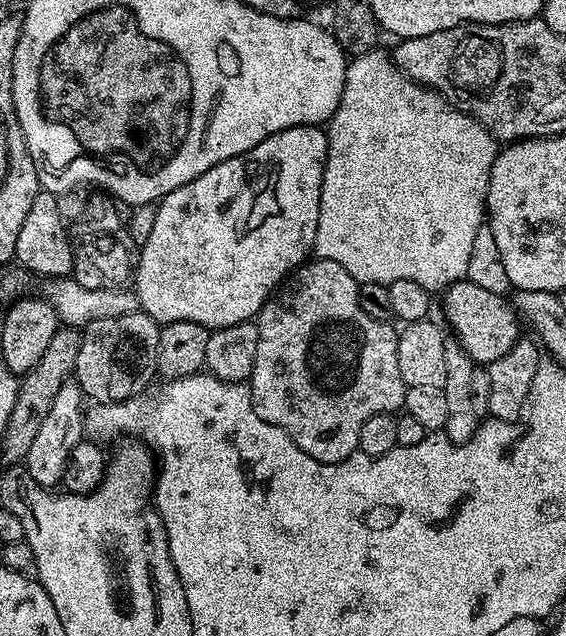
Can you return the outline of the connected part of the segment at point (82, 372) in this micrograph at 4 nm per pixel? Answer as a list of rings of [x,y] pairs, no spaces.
[[[141,312],[112,320],[89,322],[81,331],[82,343],[76,356],[73,377],[91,403],[126,402],[141,395],[158,374],[160,326]]]

